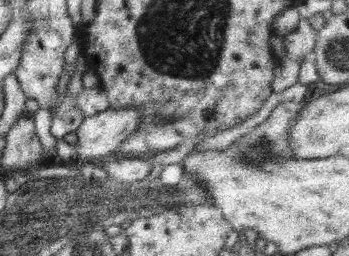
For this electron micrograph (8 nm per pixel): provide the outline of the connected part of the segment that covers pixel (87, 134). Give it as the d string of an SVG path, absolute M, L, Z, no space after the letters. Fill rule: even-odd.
M109 108L85 118L77 129L75 158L86 165L113 156L116 149L138 130L141 118L135 108Z

